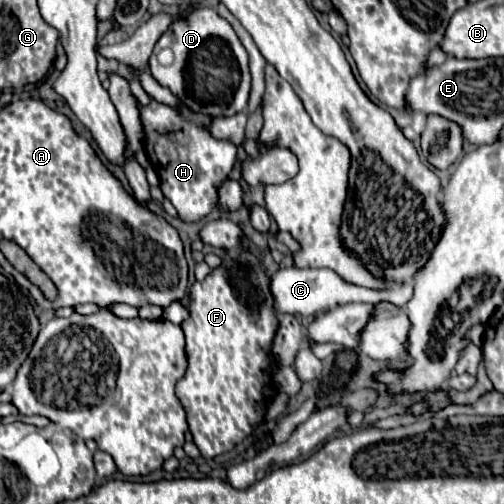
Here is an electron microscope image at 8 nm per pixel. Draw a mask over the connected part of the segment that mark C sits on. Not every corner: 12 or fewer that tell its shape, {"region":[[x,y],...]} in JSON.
{"region":[[279,269],[277,313],[313,315],[345,303],[405,307],[413,283],[369,289],[331,269]]}

